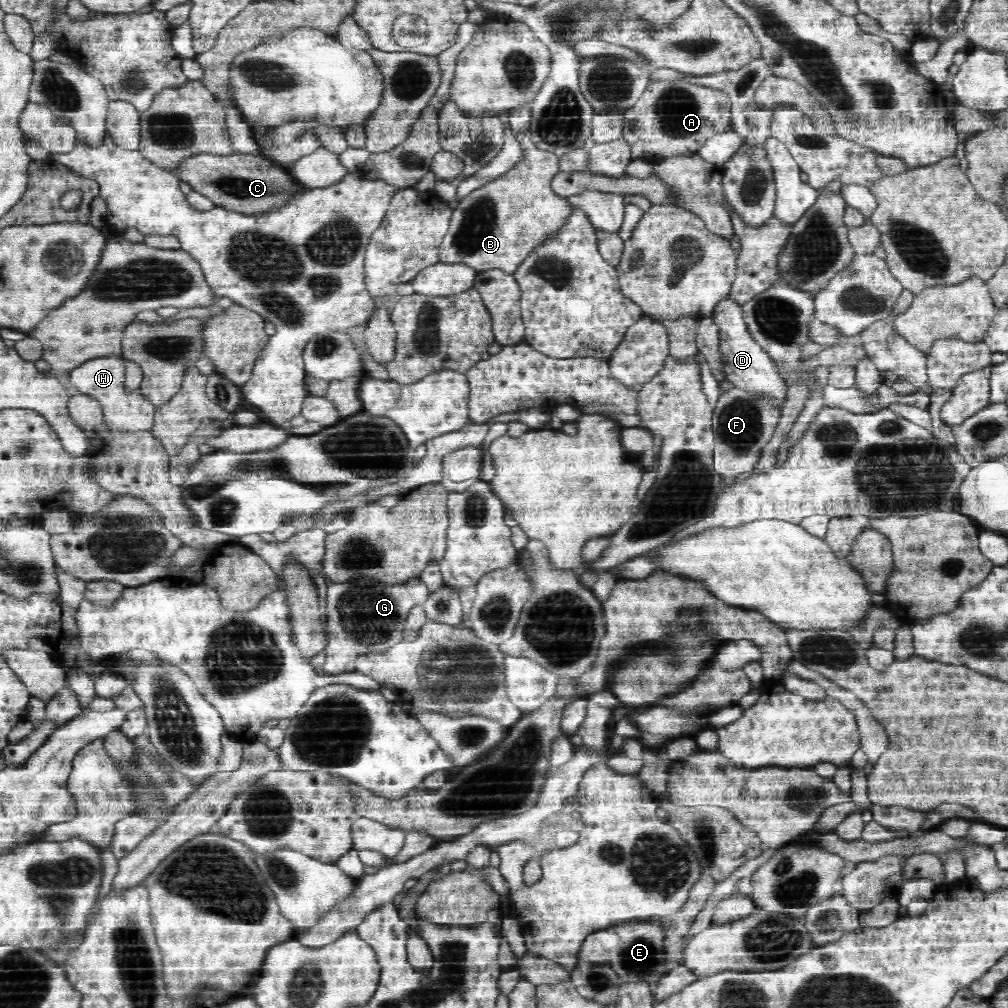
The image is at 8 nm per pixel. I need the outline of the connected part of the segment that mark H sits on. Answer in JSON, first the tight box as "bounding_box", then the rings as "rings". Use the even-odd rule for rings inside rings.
{"bounding_box":[67,357,155,429],"rings":[[[94,357],[83,362],[69,373],[67,384],[74,386],[80,394],[93,398],[104,407],[106,423],[114,429],[150,429],[153,425],[155,406],[152,399],[142,393],[140,386],[130,389],[126,385],[125,364],[120,357]]]}

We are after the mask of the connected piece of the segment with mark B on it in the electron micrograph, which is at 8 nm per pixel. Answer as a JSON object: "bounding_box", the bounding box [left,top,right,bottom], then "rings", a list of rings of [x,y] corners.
{"bounding_box":[439,123,575,275],"rings":[[[530,123],[515,134],[515,139],[521,150],[519,159],[516,159],[507,171],[500,173],[500,176],[470,192],[453,208],[448,232],[439,247],[440,261],[450,261],[451,264],[454,264],[454,261],[462,261],[463,264],[468,264],[479,272],[503,269],[507,274],[514,275],[522,267],[524,260],[532,256],[532,252],[556,241],[569,219],[575,214],[572,201],[568,197],[560,196],[560,193],[556,193],[552,188],[554,177],[561,171],[560,155],[538,147],[534,143]]]}

